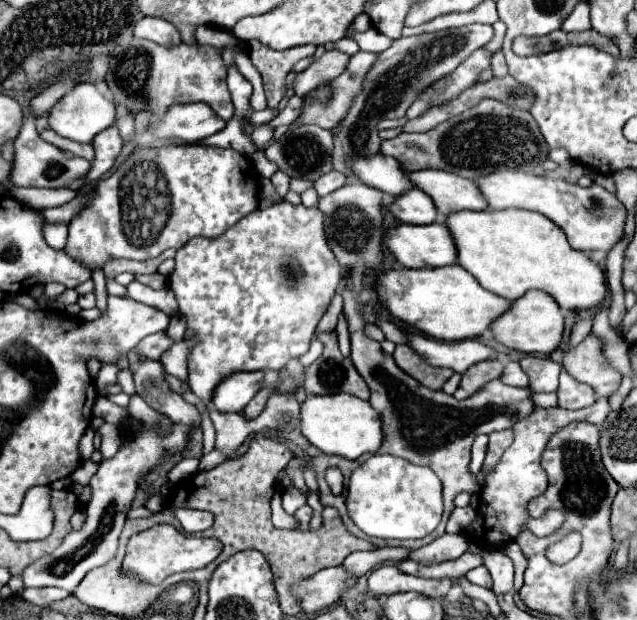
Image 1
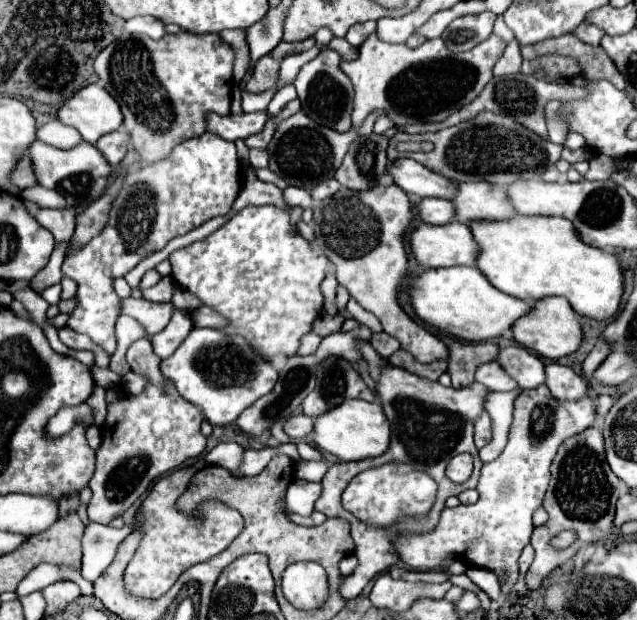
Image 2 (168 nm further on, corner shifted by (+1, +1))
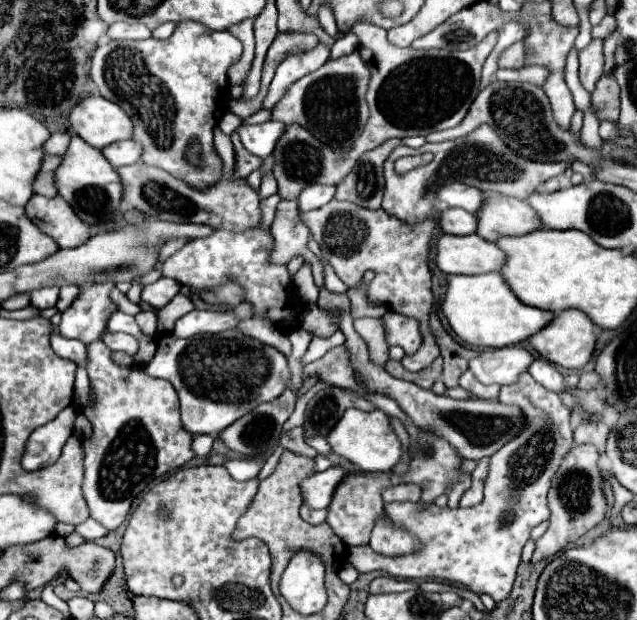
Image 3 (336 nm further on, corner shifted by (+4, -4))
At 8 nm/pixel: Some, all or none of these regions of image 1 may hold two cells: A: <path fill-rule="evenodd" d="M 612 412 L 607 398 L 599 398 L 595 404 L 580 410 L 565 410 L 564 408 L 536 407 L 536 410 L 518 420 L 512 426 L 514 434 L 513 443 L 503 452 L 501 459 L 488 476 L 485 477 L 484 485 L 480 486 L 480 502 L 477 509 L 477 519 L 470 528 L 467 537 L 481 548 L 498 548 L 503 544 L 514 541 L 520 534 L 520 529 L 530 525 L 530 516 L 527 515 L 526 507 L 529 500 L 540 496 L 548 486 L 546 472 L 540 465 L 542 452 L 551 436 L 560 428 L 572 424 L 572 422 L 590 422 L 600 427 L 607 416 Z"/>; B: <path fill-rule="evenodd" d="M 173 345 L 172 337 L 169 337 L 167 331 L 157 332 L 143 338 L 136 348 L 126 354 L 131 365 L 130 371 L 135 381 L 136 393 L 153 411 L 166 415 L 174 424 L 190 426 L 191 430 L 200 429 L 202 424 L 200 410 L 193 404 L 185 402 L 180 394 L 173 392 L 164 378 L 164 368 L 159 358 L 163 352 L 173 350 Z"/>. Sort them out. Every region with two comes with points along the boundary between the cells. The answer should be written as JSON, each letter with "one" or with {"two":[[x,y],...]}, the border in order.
{"A":"one","B":{"two":[[134,348],[138,356],[158,361]]}}

